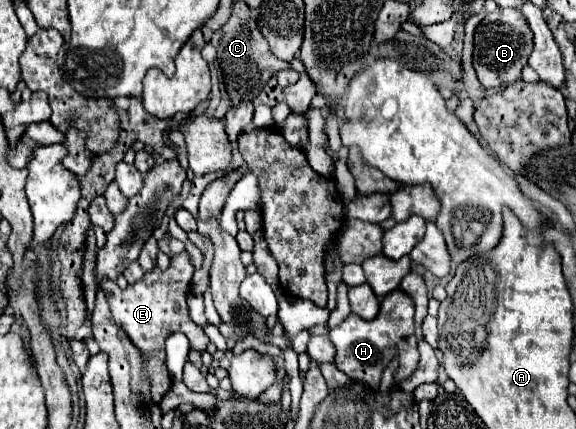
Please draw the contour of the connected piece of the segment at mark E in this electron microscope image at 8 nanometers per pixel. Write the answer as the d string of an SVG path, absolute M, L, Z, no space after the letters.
M181 252L181 254L171 256L171 264L167 270L155 268L151 272L145 272L145 276L139 282L129 284L125 290L119 288L117 282L111 282L109 278L103 278L103 282L99 282L99 286L103 286L103 292L107 294L111 316L115 318L115 322L121 324L127 338L131 338L133 346L137 346L137 350L141 352L143 366L145 366L145 372L149 376L149 384L151 384L153 402L161 402L163 394L171 388L171 376L165 366L167 336L173 332L185 332L185 336L194 342L190 343L190 348L198 352L205 350L209 344L209 338L203 334L201 326L197 326L189 318L189 310L187 310L187 302L185 302L187 294L189 294L193 270L195 268L191 264L189 254Z

